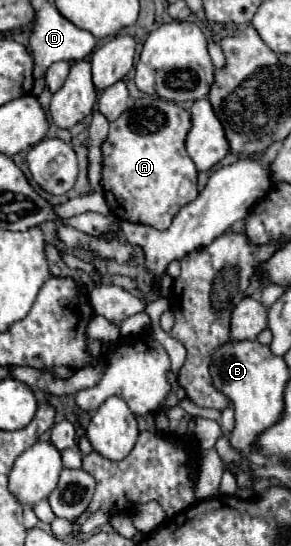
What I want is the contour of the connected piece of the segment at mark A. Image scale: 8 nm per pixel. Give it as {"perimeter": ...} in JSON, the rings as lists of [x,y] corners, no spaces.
{"perimeter":[[[141,97],[111,123],[103,149],[103,191],[115,217],[167,229],[177,211],[197,197],[197,167],[185,151],[191,113],[159,97]]]}

